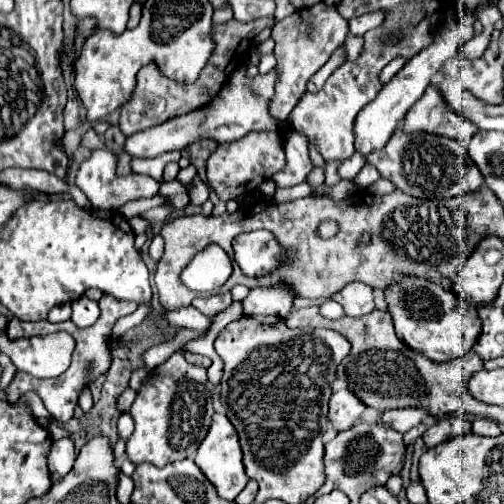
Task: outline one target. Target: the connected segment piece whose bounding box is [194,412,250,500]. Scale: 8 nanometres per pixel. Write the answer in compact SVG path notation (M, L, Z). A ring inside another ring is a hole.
M216 412L212 416L210 430L208 430L206 438L200 442L194 462L208 476L208 480L212 480L212 484L216 484L216 490L220 492L220 496L224 496L224 500L234 500L244 490L244 486L250 480L246 476L246 472L244 472L242 450L240 450L240 442L238 442L238 432L232 426L232 422L224 414L220 414L220 412Z

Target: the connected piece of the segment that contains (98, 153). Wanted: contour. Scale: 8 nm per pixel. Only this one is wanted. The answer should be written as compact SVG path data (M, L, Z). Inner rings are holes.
M94 150L88 160L84 160L76 172L76 186L88 196L94 208L98 210L118 210L130 200L154 196L159 190L159 182L152 177L131 173L127 180L116 174L117 156L108 150Z

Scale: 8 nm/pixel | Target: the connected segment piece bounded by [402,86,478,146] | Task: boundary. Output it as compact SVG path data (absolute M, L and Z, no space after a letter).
M430 86L424 92L424 96L408 110L402 128L406 134L426 130L428 134L456 138L464 146L472 140L472 136L478 130L476 126L468 124L468 120L454 114L454 110L448 108L448 104L444 104L444 98L440 96L440 92L436 92L434 86Z

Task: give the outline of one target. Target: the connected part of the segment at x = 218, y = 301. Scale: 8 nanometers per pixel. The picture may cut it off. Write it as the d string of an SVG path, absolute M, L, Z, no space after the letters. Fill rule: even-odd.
M230 292L218 294L209 298L196 298L192 301L192 305L200 310L205 316L212 318L217 313L227 309L232 303Z

